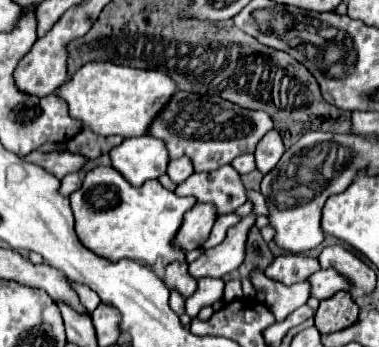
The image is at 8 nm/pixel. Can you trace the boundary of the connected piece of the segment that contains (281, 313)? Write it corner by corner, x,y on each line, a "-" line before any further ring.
262,272
252,274
252,284
256,290
266,292
266,306
276,316
276,322
284,320
290,312
294,312
296,308
306,304
310,298
310,290
312,290
308,280
298,282
292,288
288,288
288,286
282,286
280,282
268,280

